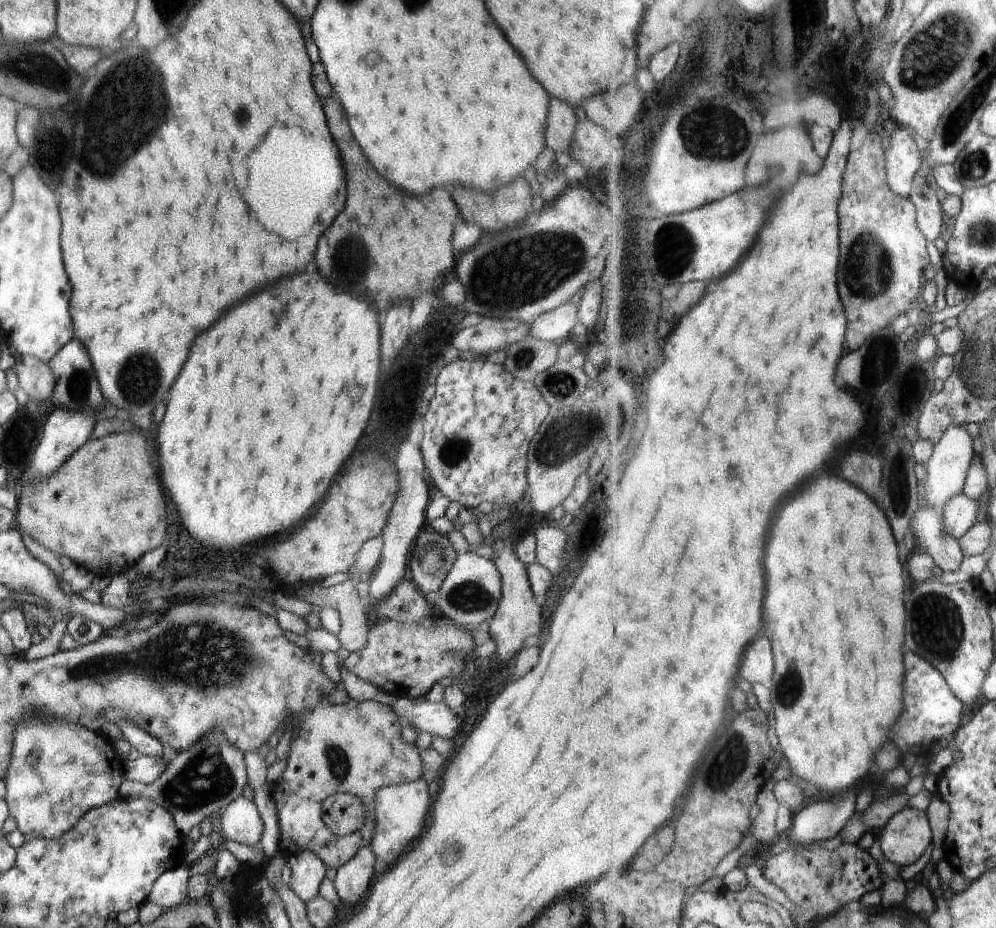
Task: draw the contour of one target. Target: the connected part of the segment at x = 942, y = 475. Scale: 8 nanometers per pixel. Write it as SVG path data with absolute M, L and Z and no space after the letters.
M950 425L945 436L935 446L934 456L928 466L928 479L923 485L921 508L917 510L913 520L912 532L917 540L917 547L930 553L937 566L946 572L958 572L964 564L965 551L961 542L944 532L944 514L950 498L959 495L969 480L970 469L977 460L974 438L966 425Z

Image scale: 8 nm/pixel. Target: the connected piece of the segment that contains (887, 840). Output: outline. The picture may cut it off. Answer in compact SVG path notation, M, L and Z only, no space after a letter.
M906 806L883 829L885 856L899 868L917 863L933 844L932 827L926 811Z

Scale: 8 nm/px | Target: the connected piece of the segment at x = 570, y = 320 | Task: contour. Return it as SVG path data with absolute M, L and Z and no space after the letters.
M570 300L538 316L530 325L529 336L560 345L572 337L578 321L577 306Z

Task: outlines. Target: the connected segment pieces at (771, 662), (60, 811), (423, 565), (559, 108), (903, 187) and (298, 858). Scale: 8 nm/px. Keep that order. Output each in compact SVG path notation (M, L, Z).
M758 636L748 650L750 654L746 654L746 666L742 666L742 676L753 684L771 686L777 669L772 640L766 636Z
M31 715L17 726L12 750L13 755L4 780L7 790L4 800L9 808L9 816L16 820L17 829L24 834L26 840L36 837L60 838L77 825L86 811L116 800L120 785L125 779L123 768L126 760L112 743L100 733L92 732L78 723Z
M429 525L423 527L409 552L412 581L424 595L437 592L457 559L448 537L444 538Z
M551 98L545 132L545 146L552 148L556 153L568 152L580 117L580 112L574 110L574 107Z
M898 125L886 141L886 150L890 186L896 194L910 199L924 158L917 138L910 128Z
M310 851L289 856L287 864L292 870L290 888L304 904L310 902L318 895L318 887L326 876L326 865Z

